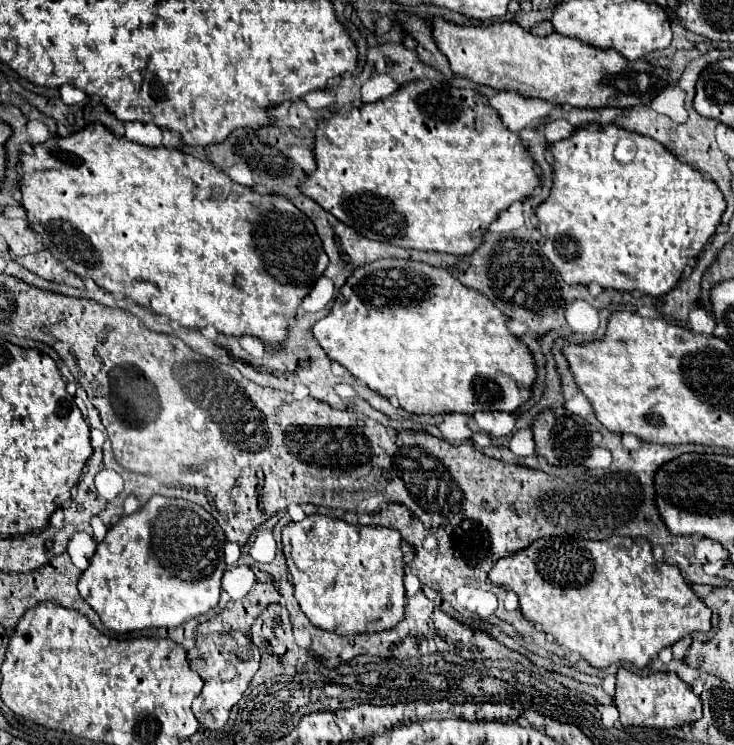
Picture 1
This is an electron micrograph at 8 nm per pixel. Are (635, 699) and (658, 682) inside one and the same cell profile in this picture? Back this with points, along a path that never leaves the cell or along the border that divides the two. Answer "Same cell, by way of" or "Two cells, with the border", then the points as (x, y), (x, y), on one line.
Same cell, by way of (635, 697)

